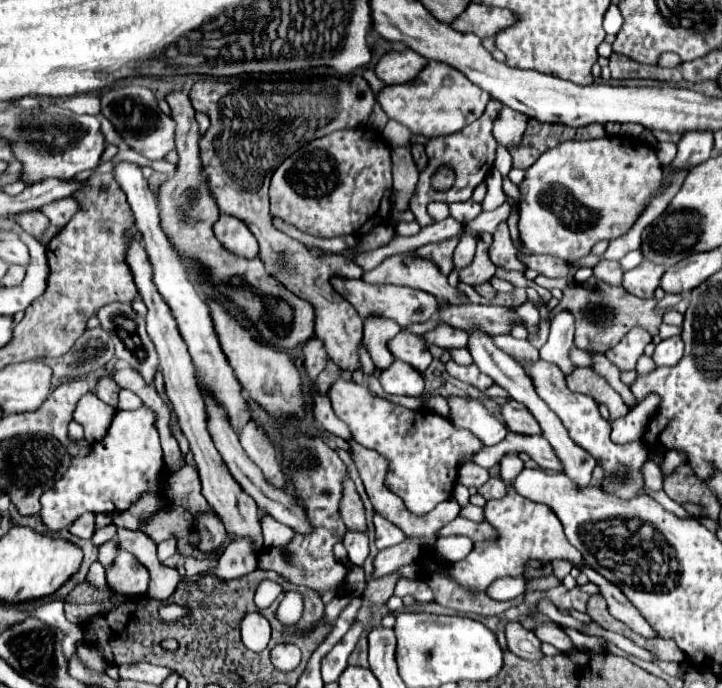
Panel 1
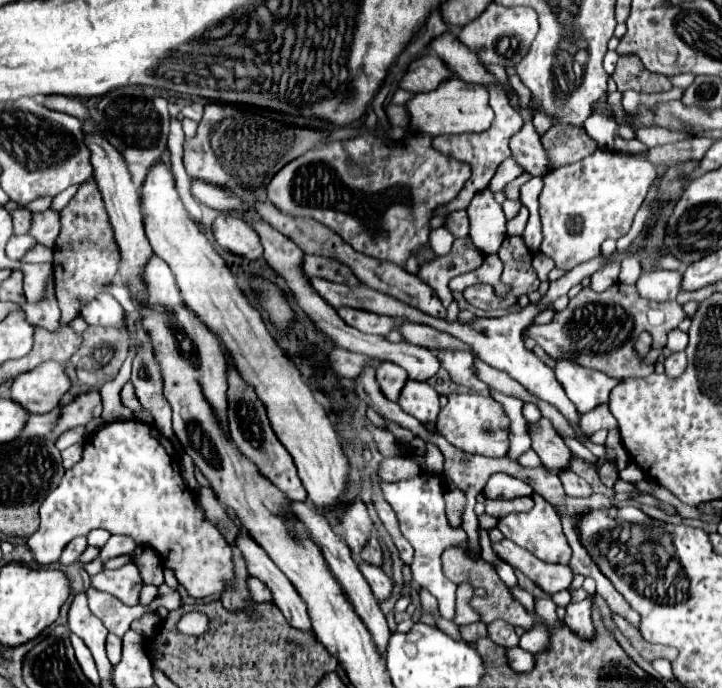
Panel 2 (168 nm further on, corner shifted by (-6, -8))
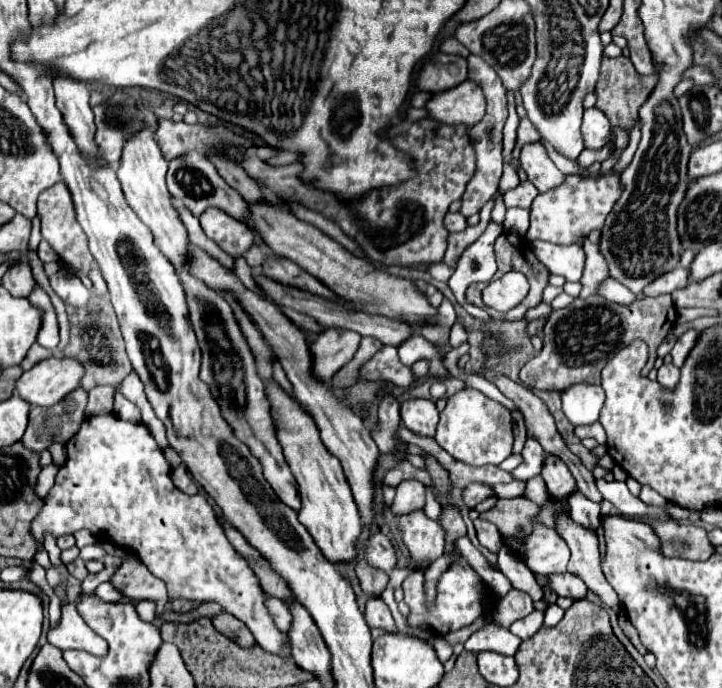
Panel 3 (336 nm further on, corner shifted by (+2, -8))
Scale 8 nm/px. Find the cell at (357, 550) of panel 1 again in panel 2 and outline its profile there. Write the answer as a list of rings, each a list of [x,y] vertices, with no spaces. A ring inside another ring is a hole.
[[[359,560],[359,570],[361,574],[365,574],[365,580],[369,582],[373,594],[379,598],[379,602],[385,602],[387,598],[391,598],[393,594],[393,582],[389,576],[385,576],[385,572],[377,566],[369,566],[367,562]]]

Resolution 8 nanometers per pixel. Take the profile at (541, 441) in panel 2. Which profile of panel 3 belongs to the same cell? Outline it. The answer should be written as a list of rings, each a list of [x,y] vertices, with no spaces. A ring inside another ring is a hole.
[[[551,454],[543,460],[541,476],[553,498],[567,498],[571,492],[577,490],[575,480],[569,474],[569,468],[565,466],[565,462],[561,462],[561,458],[553,458]]]

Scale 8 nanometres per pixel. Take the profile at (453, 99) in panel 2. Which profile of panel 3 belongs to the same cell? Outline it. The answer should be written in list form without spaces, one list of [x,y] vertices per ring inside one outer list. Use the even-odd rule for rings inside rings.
[[[465,80],[455,88],[433,94],[425,110],[429,118],[441,124],[465,124],[475,126],[485,114],[485,98],[475,82]]]

